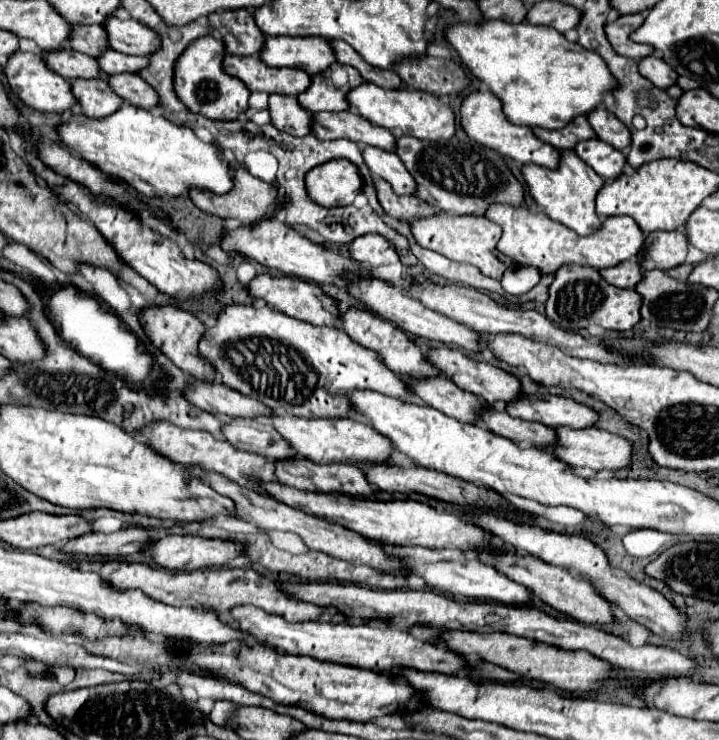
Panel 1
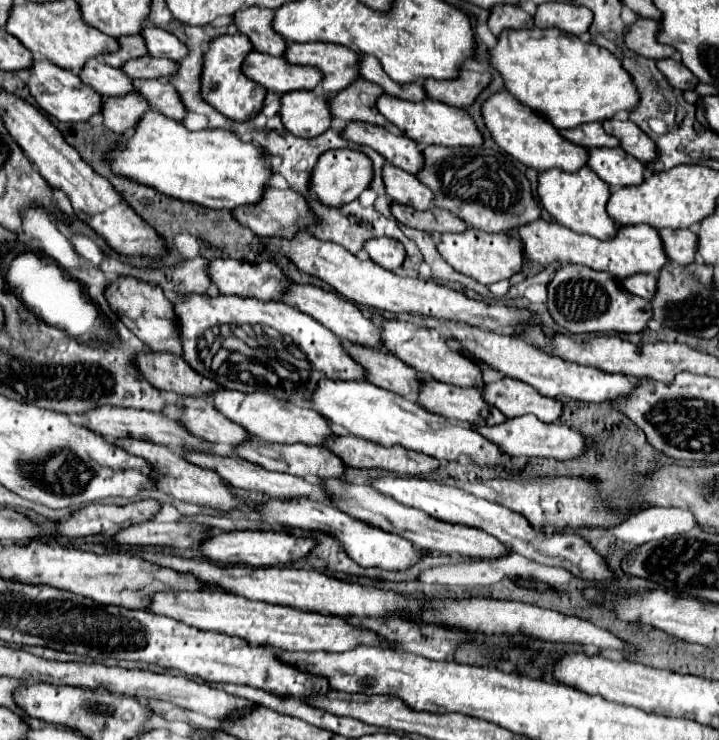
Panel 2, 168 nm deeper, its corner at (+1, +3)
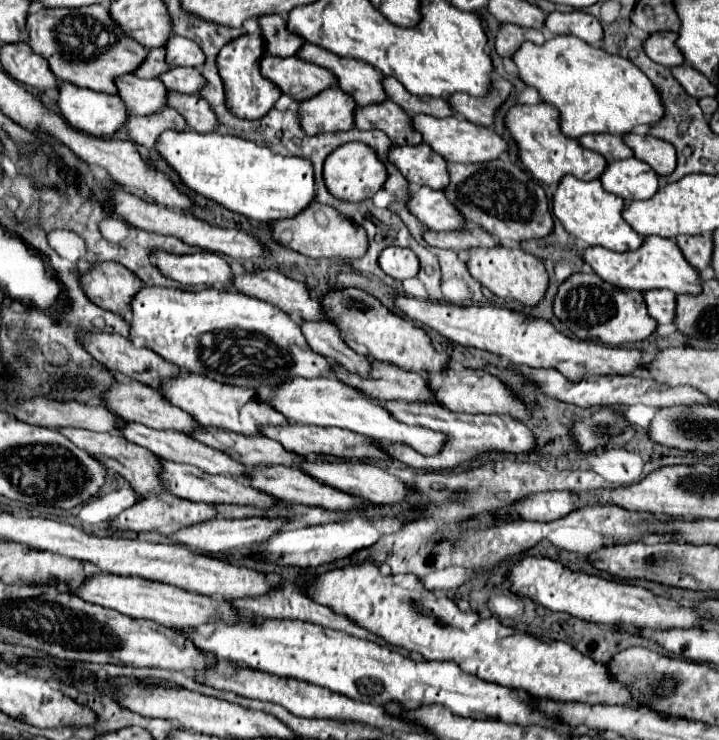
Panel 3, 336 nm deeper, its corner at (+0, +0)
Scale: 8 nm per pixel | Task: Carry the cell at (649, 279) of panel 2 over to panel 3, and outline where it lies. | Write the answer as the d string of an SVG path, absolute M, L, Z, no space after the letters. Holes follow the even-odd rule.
M668 289L646 291L644 299L646 299L650 315L658 323L674 323L674 317L676 317L676 295L674 293L670 293Z

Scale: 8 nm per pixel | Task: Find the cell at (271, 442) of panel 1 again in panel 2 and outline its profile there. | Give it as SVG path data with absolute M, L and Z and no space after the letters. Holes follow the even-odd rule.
M185 398L181 422L191 434L213 442L214 454L228 456L230 448L243 444L251 436L235 422L229 422L229 418L223 418L219 410L213 410L213 402L207 400L209 398Z

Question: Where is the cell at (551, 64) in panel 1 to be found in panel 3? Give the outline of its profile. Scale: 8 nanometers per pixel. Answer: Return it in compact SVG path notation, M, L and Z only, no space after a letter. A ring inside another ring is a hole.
M556 35L544 45L524 43L514 53L520 79L536 87L544 103L560 109L560 127L568 137L586 133L626 135L636 125L656 125L664 117L660 93L652 81L630 61L592 47L572 35Z

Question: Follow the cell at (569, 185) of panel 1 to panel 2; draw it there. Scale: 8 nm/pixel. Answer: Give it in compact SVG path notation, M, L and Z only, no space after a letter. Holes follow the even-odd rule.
M581 166L581 170L577 170L577 172L565 172L565 170L557 170L557 168L539 172L537 182L539 182L537 184L539 200L541 200L543 208L553 216L553 220L567 226L573 232L589 234L599 240L607 240L607 238L615 236L617 226L605 212L605 204L611 196L609 186L605 182L601 182L601 178L597 178L597 174L593 174L593 170L589 170L589 166Z

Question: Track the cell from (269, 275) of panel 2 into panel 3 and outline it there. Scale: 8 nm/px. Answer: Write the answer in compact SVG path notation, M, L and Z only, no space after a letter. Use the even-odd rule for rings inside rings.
M156 249L152 253L152 261L164 277L178 281L182 285L212 285L212 283L228 285L228 281L234 277L224 257L210 251L174 255Z

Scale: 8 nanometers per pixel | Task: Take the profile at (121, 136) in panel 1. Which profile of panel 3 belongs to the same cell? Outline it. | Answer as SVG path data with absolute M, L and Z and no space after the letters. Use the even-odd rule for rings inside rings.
M162 133L156 151L172 165L182 181L196 193L224 205L230 211L256 221L278 221L296 217L316 199L312 161L280 155L270 147L256 145L232 135L218 133Z

